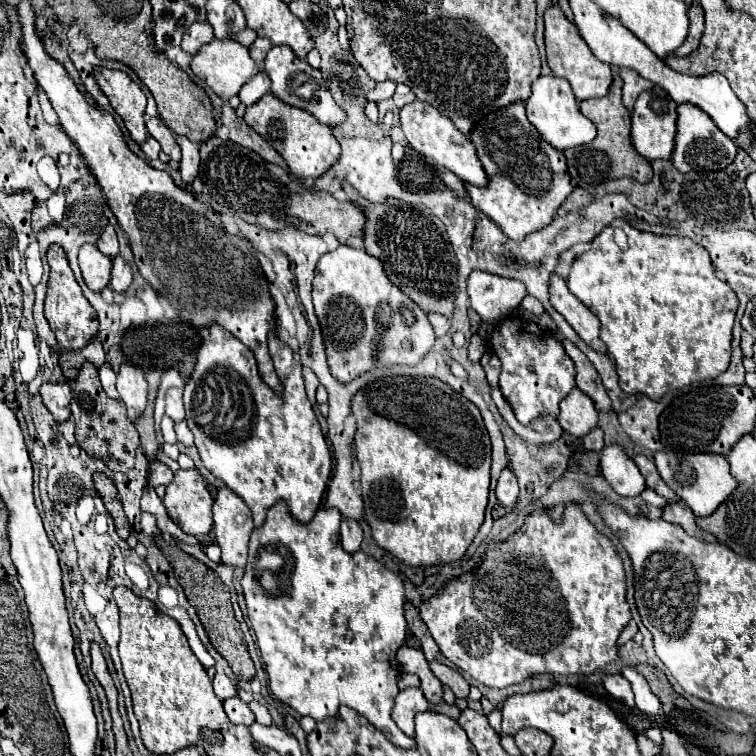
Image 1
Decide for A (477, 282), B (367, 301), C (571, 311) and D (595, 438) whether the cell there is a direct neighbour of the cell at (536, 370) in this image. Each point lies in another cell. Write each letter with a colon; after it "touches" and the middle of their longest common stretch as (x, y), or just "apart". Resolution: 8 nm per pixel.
A: touches (502, 319)
B: apart
C: apart
D: apart

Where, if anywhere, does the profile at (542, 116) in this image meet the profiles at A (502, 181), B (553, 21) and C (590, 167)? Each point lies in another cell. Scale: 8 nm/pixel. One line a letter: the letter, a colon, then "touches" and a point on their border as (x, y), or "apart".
A: touches (539, 131)
B: touches (569, 85)
C: touches (589, 121)

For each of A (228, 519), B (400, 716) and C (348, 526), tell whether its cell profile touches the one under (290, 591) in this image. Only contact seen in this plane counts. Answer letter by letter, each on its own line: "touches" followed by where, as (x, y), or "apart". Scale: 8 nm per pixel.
A: touches (248, 546)
B: touches (394, 721)
C: touches (339, 540)

